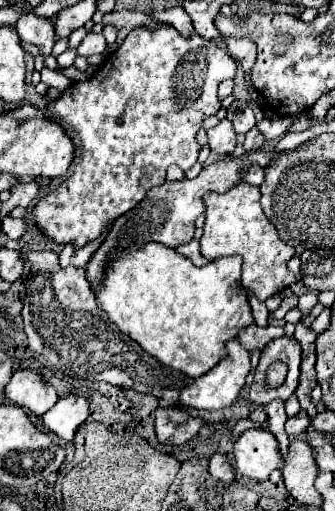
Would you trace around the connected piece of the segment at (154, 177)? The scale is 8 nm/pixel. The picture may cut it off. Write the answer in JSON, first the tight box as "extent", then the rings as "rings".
{"extent":[32,25,236,249],"rings":[[[162,25],[158,31],[134,29],[128,33],[124,43],[112,53],[104,65],[90,75],[86,81],[74,81],[58,99],[50,101],[46,111],[60,123],[72,127],[82,141],[82,161],[60,187],[50,189],[32,209],[34,225],[40,233],[60,245],[74,245],[76,249],[98,239],[108,225],[112,225],[122,213],[136,207],[152,189],[166,181],[166,169],[178,165],[188,169],[196,163],[200,145],[196,133],[204,119],[212,117],[220,109],[216,89],[220,81],[234,77],[236,61],[224,55],[218,43],[206,41],[200,35],[192,39],[180,37],[180,33]]]}

